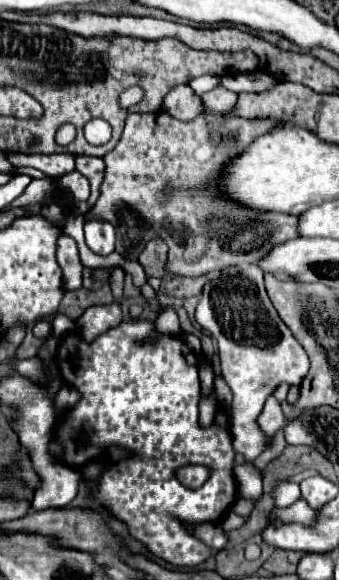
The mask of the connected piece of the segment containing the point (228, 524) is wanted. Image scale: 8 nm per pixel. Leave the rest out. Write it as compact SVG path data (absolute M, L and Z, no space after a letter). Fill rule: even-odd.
M230 511L228 515L224 515L224 517L222 517L220 525L222 525L222 529L224 529L224 531L232 531L232 529L242 527L246 521L248 521L248 517L242 517L242 515L236 515L236 513L232 513L232 511Z

